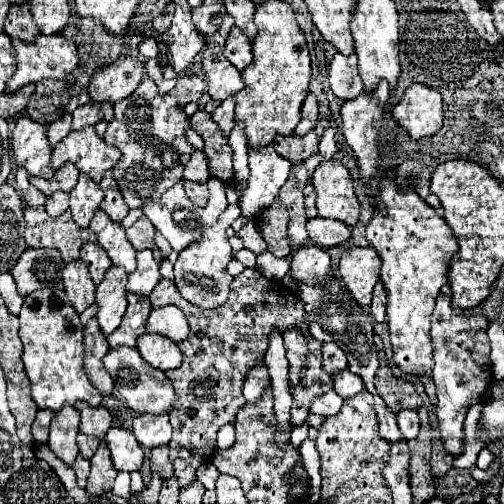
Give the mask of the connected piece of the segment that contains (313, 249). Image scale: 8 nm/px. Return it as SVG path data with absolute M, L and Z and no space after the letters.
M312 243L298 247L290 257L290 273L302 283L322 283L330 269L330 255Z

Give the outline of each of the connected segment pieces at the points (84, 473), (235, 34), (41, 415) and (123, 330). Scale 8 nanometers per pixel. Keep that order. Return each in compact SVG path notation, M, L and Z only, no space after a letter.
M82 455L76 457L72 469L76 471L76 477L78 477L78 485L80 487L86 487L86 479L88 479L88 473L90 473L90 461L86 461Z
M236 26L232 27L232 31L226 39L224 55L238 71L242 71L252 61L252 43L242 31L238 31Z
M40 409L36 413L36 419L32 423L32 435L34 435L34 439L38 443L46 443L48 433L50 433L50 421L52 421L52 417L54 417L54 411L50 411L50 409Z
M128 293L128 309L124 313L124 319L120 327L108 335L110 347L118 345L136 345L136 339L146 333L146 319L150 313L150 301L146 297L138 297L134 293Z

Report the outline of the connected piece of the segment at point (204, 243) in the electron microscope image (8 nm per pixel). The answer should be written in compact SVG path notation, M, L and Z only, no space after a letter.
M228 205L226 211L218 217L218 221L212 227L208 227L198 241L190 243L178 255L178 259L174 263L174 275L176 275L174 283L188 303L192 303L196 307L204 307L204 309L216 309L226 303L228 287L234 279L226 271L226 265L232 261L232 247L228 243L226 229L234 223L236 217L240 217L240 213L242 213L240 205Z

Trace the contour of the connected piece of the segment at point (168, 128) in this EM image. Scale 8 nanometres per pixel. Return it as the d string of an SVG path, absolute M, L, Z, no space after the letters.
M182 75L178 77L176 87L166 95L158 93L154 79L144 77L126 99L114 105L114 119L108 123L104 141L122 151L122 157L114 167L114 179L128 207L142 207L142 203L158 199L166 189L182 179L182 171L190 155L196 151L184 135L190 127L190 119L182 107L196 103L204 93L204 77Z

